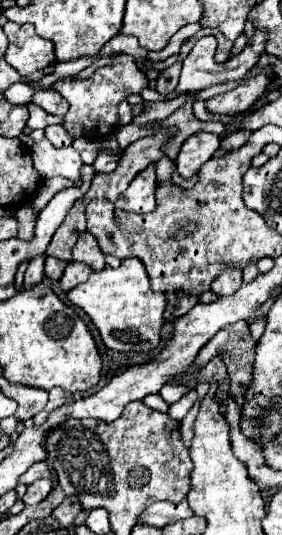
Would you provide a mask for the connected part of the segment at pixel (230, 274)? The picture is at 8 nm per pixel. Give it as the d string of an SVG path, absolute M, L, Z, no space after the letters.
M230 268L212 282L212 292L216 296L230 296L240 288L240 284L242 284L242 272L238 268Z

